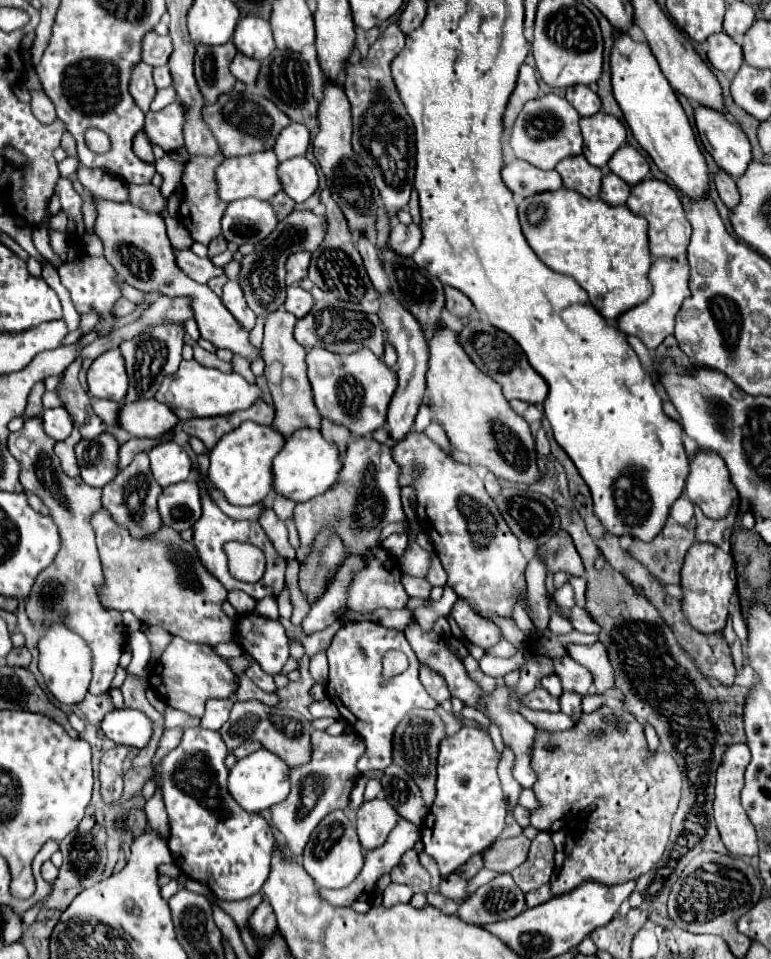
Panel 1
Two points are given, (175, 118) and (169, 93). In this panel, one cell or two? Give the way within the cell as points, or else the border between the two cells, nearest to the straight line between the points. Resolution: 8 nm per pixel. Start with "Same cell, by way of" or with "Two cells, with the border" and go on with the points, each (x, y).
Two cells, with the border (150, 111), (160, 112), (161, 110), (163, 110), (163, 108), (165, 108), (165, 106), (173, 104), (173, 102), (177, 101)

